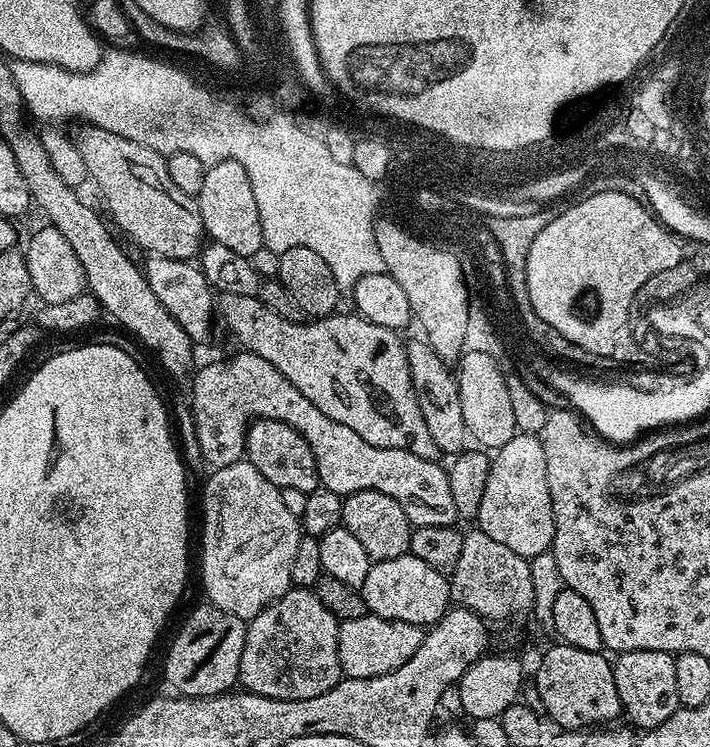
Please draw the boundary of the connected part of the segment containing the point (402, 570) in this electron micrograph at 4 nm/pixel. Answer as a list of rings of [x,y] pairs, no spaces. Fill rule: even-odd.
[[[410,554],[375,561],[370,574],[366,574],[366,582],[359,589],[371,615],[421,626],[431,626],[439,622],[448,611],[452,600],[449,577],[434,570],[434,566],[426,566],[422,558],[414,558]]]

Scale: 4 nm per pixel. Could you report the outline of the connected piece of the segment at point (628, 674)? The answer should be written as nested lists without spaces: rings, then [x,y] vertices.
[[[630,650],[619,653],[612,660],[614,687],[618,690],[623,715],[625,717],[628,715],[627,723],[629,725],[635,726],[637,729],[640,727],[640,730],[657,728],[662,726],[662,722],[666,722],[666,718],[670,718],[670,714],[674,714],[681,708],[682,705],[678,698],[678,677],[674,675],[675,661],[676,656],[673,653],[662,650]]]

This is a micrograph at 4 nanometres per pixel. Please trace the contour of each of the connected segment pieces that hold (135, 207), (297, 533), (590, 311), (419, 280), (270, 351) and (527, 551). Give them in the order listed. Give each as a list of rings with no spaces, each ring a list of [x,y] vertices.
[[[91,126],[81,129],[81,132],[75,133],[74,136],[78,154],[82,154],[82,162],[86,162],[91,183],[96,183],[97,190],[104,195],[104,200],[108,203],[107,215],[110,220],[112,215],[111,223],[117,229],[120,227],[138,247],[145,248],[145,253],[162,258],[195,261],[201,255],[202,241],[206,236],[204,224],[200,220],[200,205],[197,197],[182,194],[182,190],[174,186],[167,159],[150,146],[142,146],[138,142],[130,142],[130,138],[122,138],[122,134],[110,134],[110,130]]]
[[[238,459],[211,474],[213,476],[204,484],[204,549],[200,552],[200,576],[208,595],[205,597],[207,603],[247,622],[293,587],[290,566],[298,551],[302,529],[297,516],[286,510],[280,489],[266,482],[248,459]]]
[[[603,192],[593,196],[584,196],[580,198],[577,204],[570,205],[565,212],[563,210],[557,211],[555,218],[546,226],[546,230],[542,230],[542,234],[538,234],[538,238],[534,238],[534,246],[530,246],[530,254],[526,258],[526,286],[530,286],[530,306],[537,312],[538,318],[548,324],[552,331],[567,336],[570,342],[582,347],[583,350],[590,351],[592,348],[596,348],[600,352],[603,348],[610,348],[613,334],[620,330],[623,311],[630,309],[631,293],[636,292],[636,287],[644,284],[644,279],[653,276],[654,272],[677,266],[677,234],[669,231],[640,200],[641,205],[636,200],[639,199],[635,195],[627,196],[617,192]]]
[[[385,216],[379,217],[375,224],[375,242],[378,243],[385,271],[402,286],[417,325],[420,324],[428,333],[426,342],[444,360],[457,361],[466,345],[465,327],[468,315],[456,260],[408,238],[397,226],[388,224]]]
[[[223,294],[218,300],[218,312],[224,315],[243,351],[266,358],[266,362],[270,362],[282,378],[298,386],[326,418],[350,426],[350,430],[370,442],[370,446],[410,450],[410,454],[427,460],[441,459],[438,442],[430,438],[426,418],[422,418],[418,406],[405,341],[400,341],[393,329],[374,326],[374,322],[366,322],[355,314],[333,314],[302,324],[286,322],[286,318],[266,307],[259,295]]]
[[[517,431],[506,446],[495,449],[476,520],[479,531],[490,534],[494,542],[502,542],[519,556],[531,558],[551,549],[556,527],[550,482],[546,482],[546,454],[539,435]]]

